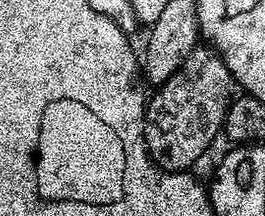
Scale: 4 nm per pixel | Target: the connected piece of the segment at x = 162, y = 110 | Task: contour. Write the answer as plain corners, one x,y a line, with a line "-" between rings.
197,46
189,54
189,58
185,58
185,62
181,62
181,66
173,75
158,85
160,88
155,93
150,93
149,99
145,104
143,113
143,137
145,138
145,146
147,153
151,155
151,160
155,163
155,167
163,169
164,172
187,172
191,167
202,158
207,152
207,147
215,140
215,135
218,137
223,130
223,120
227,116
227,107
231,105
233,99
233,81
231,79
231,71
225,66
225,62
220,58
218,52
210,46

